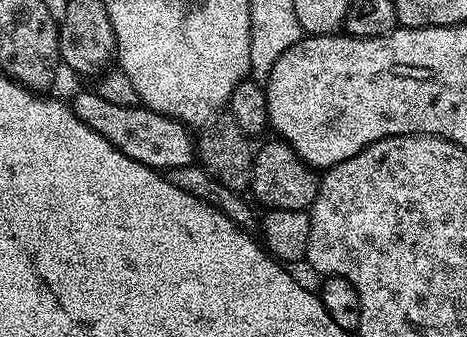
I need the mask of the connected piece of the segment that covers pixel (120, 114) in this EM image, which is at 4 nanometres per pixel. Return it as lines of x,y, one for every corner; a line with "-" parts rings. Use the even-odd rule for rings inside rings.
98,91
79,92
69,100
71,109
85,126
97,130
101,138
113,142
121,154
133,158
156,170
170,170
192,163
197,156
197,144
188,125
142,106
117,106
114,102
105,102

